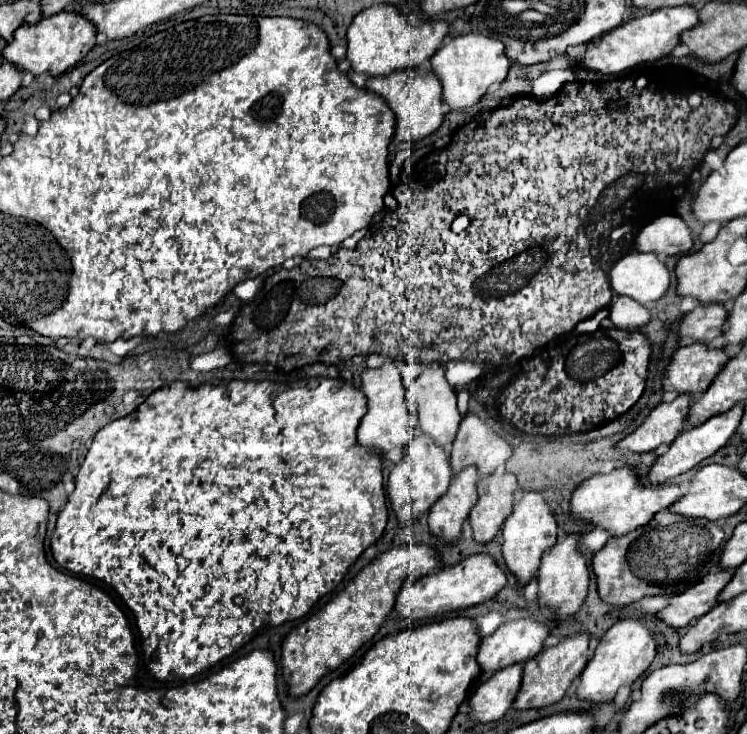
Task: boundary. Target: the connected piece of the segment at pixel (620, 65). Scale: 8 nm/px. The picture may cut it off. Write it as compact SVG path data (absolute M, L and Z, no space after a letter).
M676 6L676 8L660 8L654 12L648 12L640 18L628 20L624 26L620 26L618 30L612 30L608 36L602 36L596 44L588 44L582 64L602 74L616 74L636 64L664 58L680 44L682 32L692 30L698 24L700 24L700 14L696 6Z

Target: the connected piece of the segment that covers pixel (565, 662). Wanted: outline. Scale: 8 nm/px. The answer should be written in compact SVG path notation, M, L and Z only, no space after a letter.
M580 630L572 636L564 636L556 646L550 646L550 648L542 650L540 654L536 654L534 658L530 658L524 664L522 688L520 688L520 694L516 696L516 702L514 702L516 708L520 708L520 710L542 708L542 706L558 702L566 694L566 690L570 688L572 680L586 668L588 644L590 644L590 632Z

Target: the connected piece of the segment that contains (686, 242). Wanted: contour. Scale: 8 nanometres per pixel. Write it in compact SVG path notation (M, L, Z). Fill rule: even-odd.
M660 216L648 228L642 228L636 238L640 252L654 252L660 256L686 254L694 246L692 230L680 216Z

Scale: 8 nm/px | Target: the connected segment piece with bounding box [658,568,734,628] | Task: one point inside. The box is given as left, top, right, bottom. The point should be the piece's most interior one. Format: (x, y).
(702, 597)

